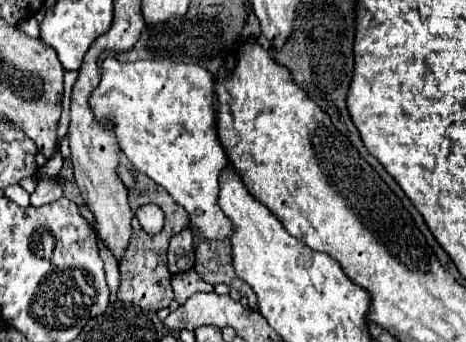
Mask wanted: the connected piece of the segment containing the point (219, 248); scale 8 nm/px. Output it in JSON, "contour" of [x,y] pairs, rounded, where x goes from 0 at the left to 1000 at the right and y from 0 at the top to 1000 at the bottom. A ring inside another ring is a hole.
{"contour":[[[440,702],[418,731],[418,778],[414,789],[448,830],[487,830],[491,842],[504,842],[513,860],[534,871],[534,895],[552,901],[547,854],[534,830],[521,830],[504,807],[500,789],[500,743],[496,743],[496,702]]]}

